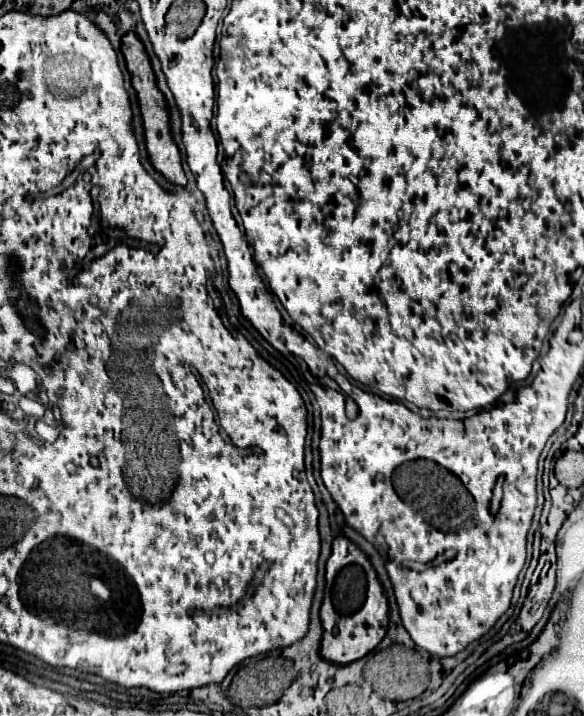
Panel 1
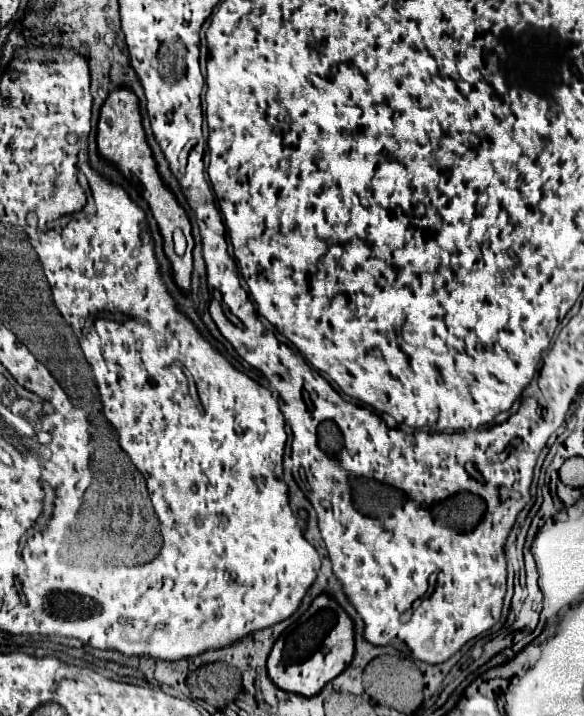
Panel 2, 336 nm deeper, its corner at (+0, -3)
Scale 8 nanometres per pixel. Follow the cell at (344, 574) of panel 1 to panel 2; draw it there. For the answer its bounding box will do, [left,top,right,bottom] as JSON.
[267,597,353,697]

